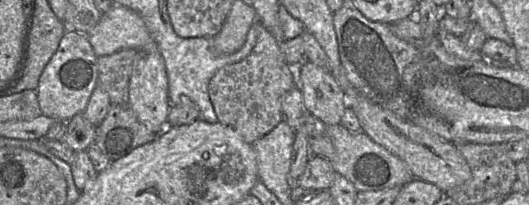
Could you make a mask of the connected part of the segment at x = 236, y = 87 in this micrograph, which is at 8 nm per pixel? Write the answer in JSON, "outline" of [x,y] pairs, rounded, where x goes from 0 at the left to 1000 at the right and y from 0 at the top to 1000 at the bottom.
{"outline":[[[488,88],[488,107],[493,112],[495,141],[493,166],[490,176],[488,205],[476,254],[459,293],[440,307],[435,317],[427,317],[418,332],[399,385],[395,405],[395,473],[397,493],[403,512],[406,556],[410,566],[412,595],[439,624],[444,644],[448,644],[454,668],[459,678],[461,693],[469,702],[478,702],[484,683],[499,668],[509,644],[512,644],[527,600],[535,590],[535,551],[533,551],[533,483],[539,459],[550,439],[552,429],[560,424],[560,366],[556,337],[539,298],[537,273],[529,244],[529,210],[512,171],[512,156],[507,151],[503,132],[497,127],[493,98]]]}

